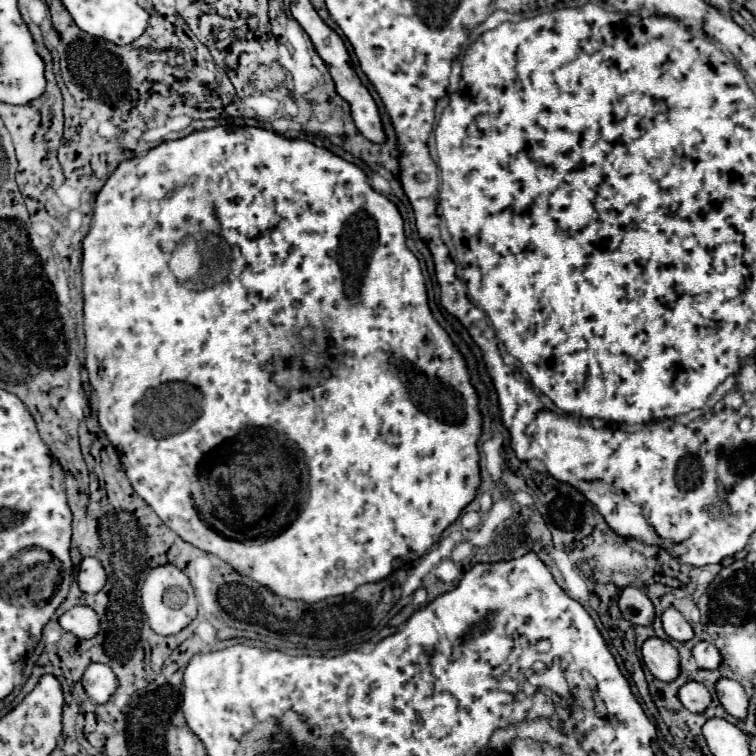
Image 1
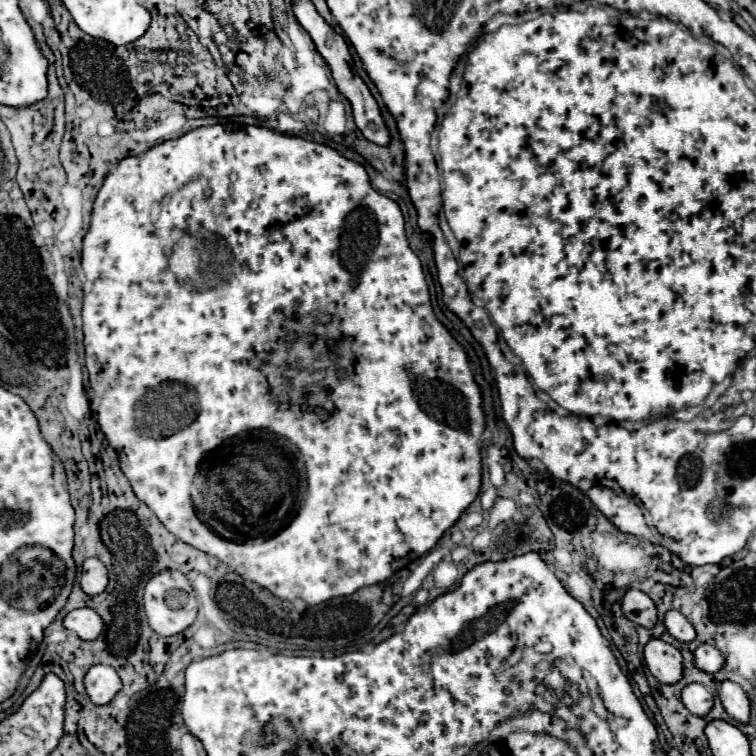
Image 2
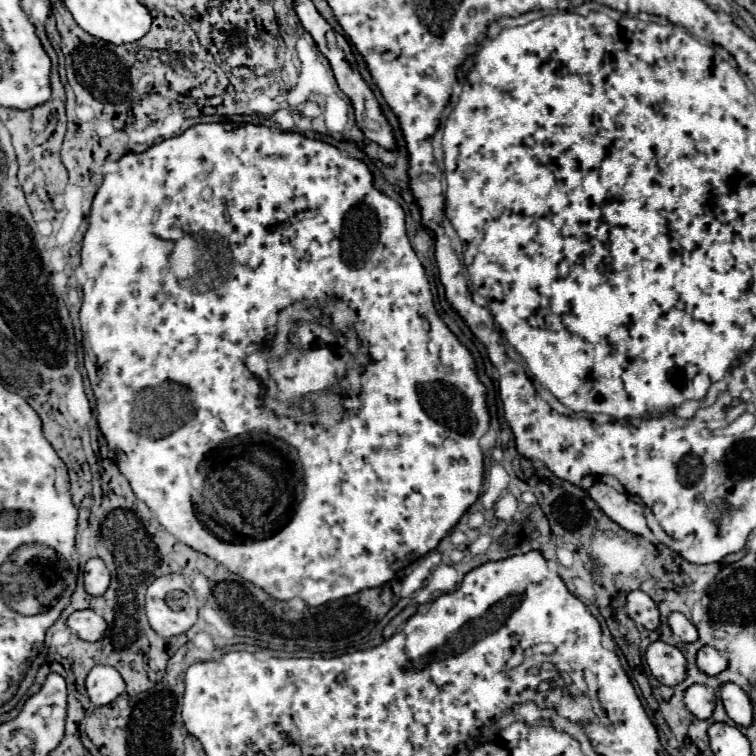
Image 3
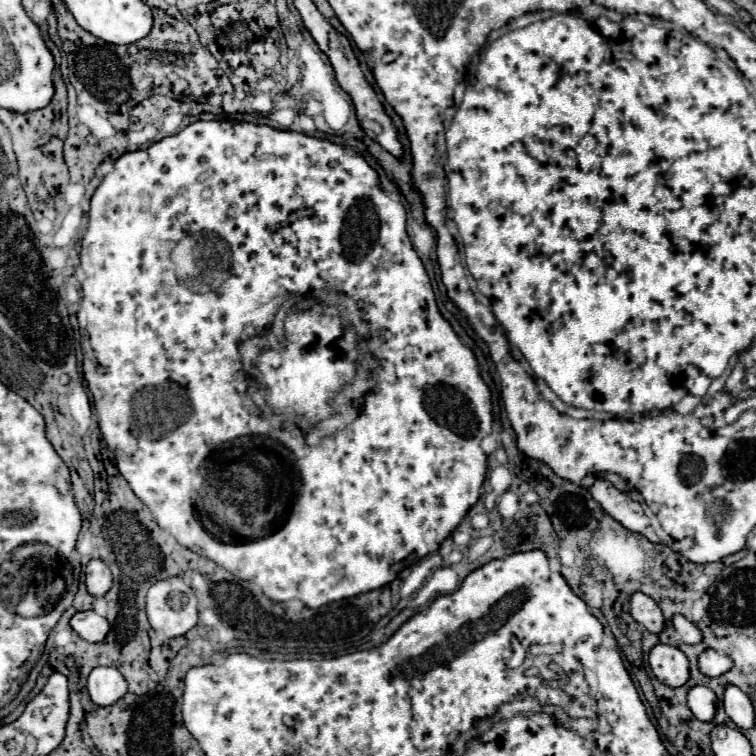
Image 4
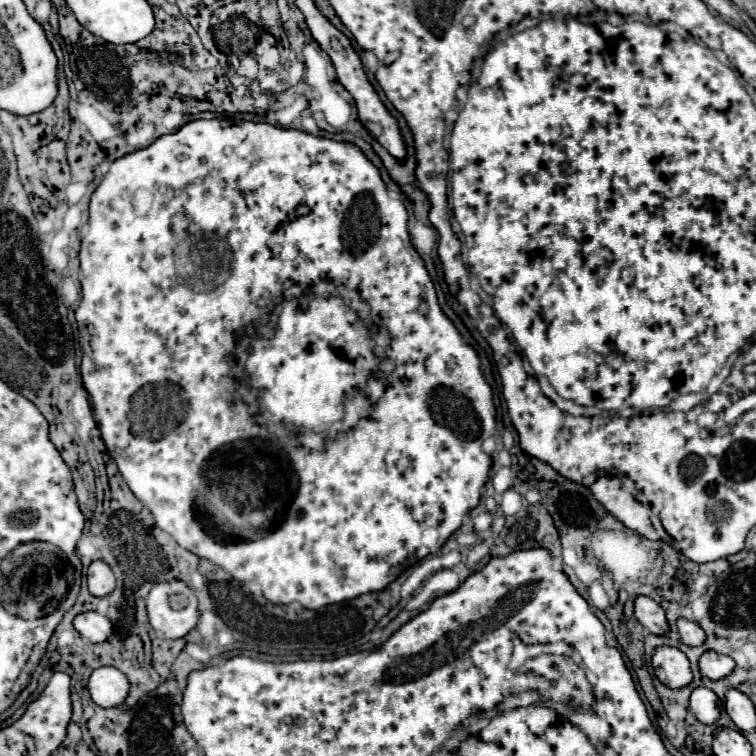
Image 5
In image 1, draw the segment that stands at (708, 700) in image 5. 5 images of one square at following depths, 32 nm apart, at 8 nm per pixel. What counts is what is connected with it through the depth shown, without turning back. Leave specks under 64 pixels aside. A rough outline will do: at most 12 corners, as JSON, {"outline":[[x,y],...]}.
{"outline":[[700,682],[680,688],[680,702],[690,712],[702,714],[712,694]]}

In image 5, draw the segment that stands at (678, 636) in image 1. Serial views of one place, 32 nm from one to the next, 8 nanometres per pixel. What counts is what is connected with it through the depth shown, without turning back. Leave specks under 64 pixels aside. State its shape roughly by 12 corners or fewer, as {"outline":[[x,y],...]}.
{"outline":[[678,620],[678,632],[688,646],[702,646],[704,630],[696,622]]}

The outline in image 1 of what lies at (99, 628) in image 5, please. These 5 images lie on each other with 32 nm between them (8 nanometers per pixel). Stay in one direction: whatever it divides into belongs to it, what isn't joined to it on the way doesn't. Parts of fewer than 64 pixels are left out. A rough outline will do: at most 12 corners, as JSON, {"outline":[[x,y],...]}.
{"outline":[[76,606],[60,618],[60,626],[82,640],[100,630],[96,612]]}

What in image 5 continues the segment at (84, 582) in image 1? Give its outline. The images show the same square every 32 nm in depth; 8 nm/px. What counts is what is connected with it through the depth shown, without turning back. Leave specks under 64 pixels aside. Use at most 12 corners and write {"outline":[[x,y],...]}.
{"outline":[[106,562],[88,566],[90,594],[104,598],[116,588]]}

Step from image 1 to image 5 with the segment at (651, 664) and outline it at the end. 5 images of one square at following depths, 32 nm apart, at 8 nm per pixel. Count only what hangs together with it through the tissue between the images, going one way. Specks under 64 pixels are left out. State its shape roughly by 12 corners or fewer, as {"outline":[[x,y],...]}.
{"outline":[[658,648],[652,668],[668,688],[692,682],[690,662],[678,648]]}

